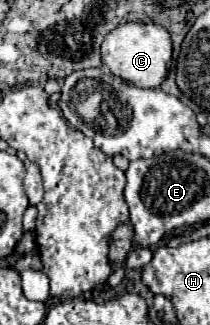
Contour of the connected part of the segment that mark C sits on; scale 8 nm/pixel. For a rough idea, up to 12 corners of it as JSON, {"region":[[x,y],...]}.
{"region":[[125,23],[101,61],[135,87],[159,87],[173,41],[153,23]]}

